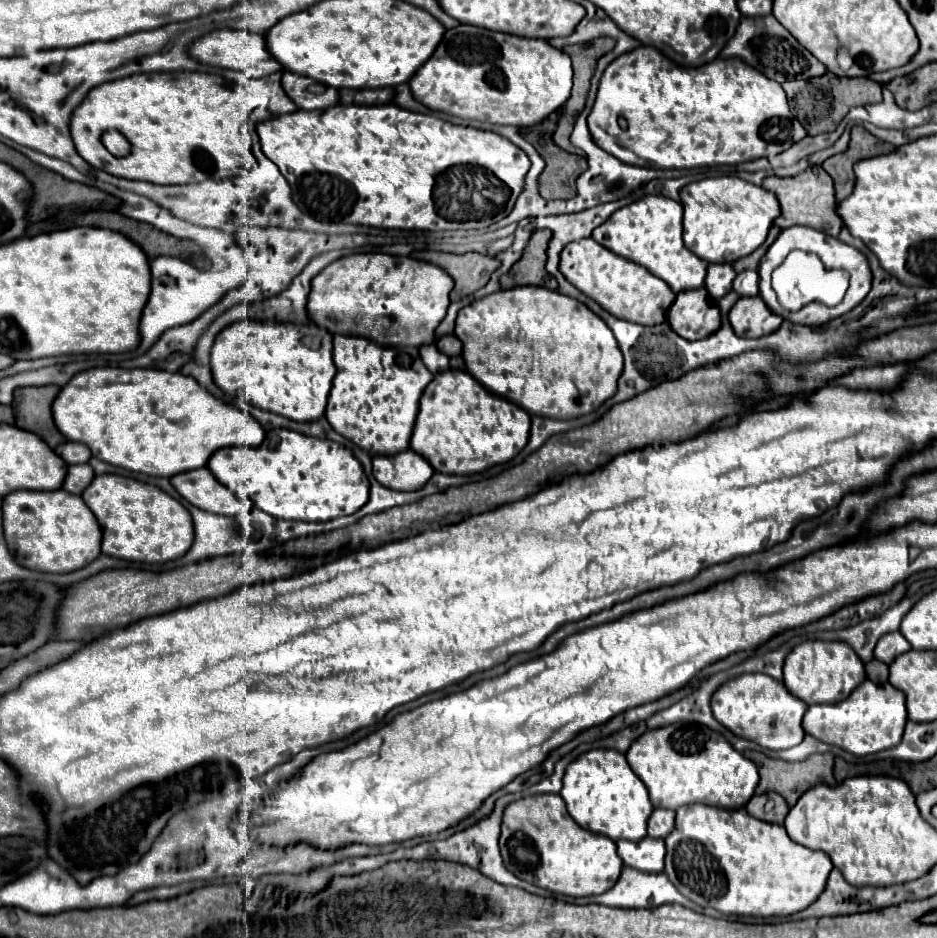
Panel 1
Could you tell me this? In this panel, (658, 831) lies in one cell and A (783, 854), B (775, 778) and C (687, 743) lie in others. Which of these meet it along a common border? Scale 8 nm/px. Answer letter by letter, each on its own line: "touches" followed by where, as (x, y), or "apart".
A: touches (674, 825)
B: apart
C: touches (665, 809)

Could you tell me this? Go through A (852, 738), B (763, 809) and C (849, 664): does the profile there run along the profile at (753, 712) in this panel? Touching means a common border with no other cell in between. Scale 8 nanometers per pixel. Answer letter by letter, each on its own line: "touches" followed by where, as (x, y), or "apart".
A: touches (802, 720)
B: apart
C: touches (793, 694)

